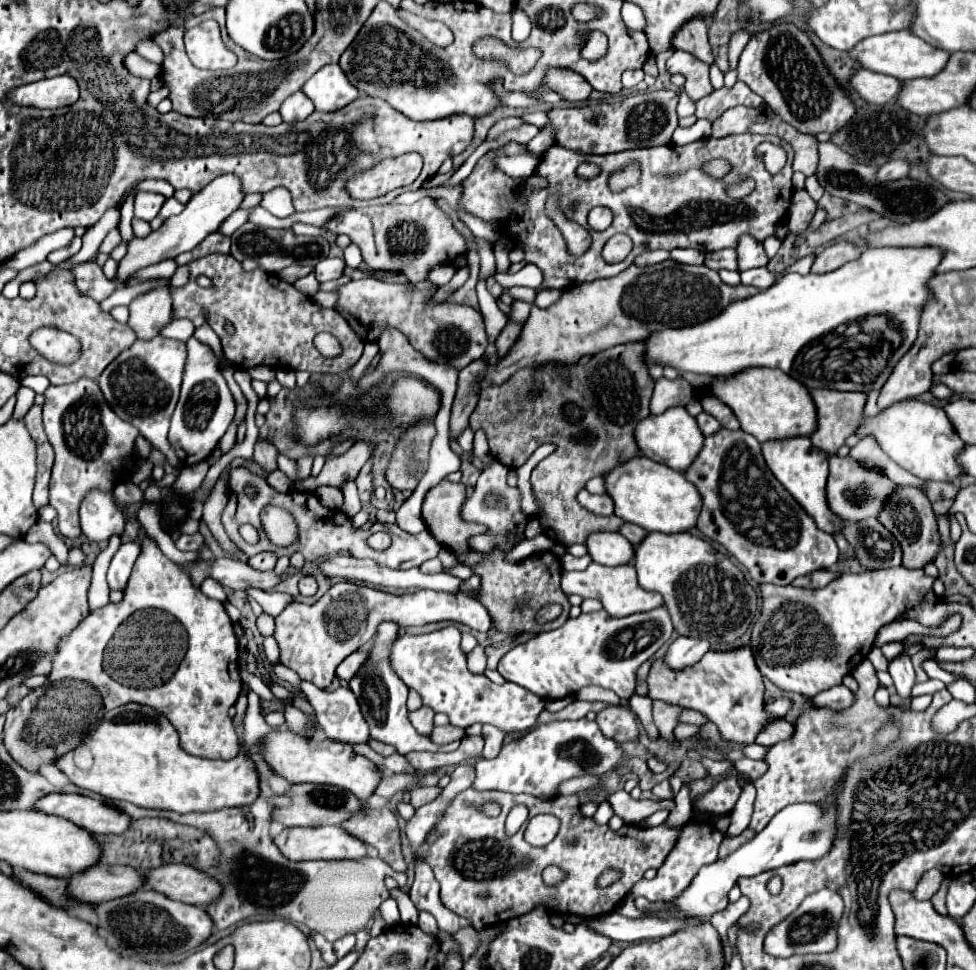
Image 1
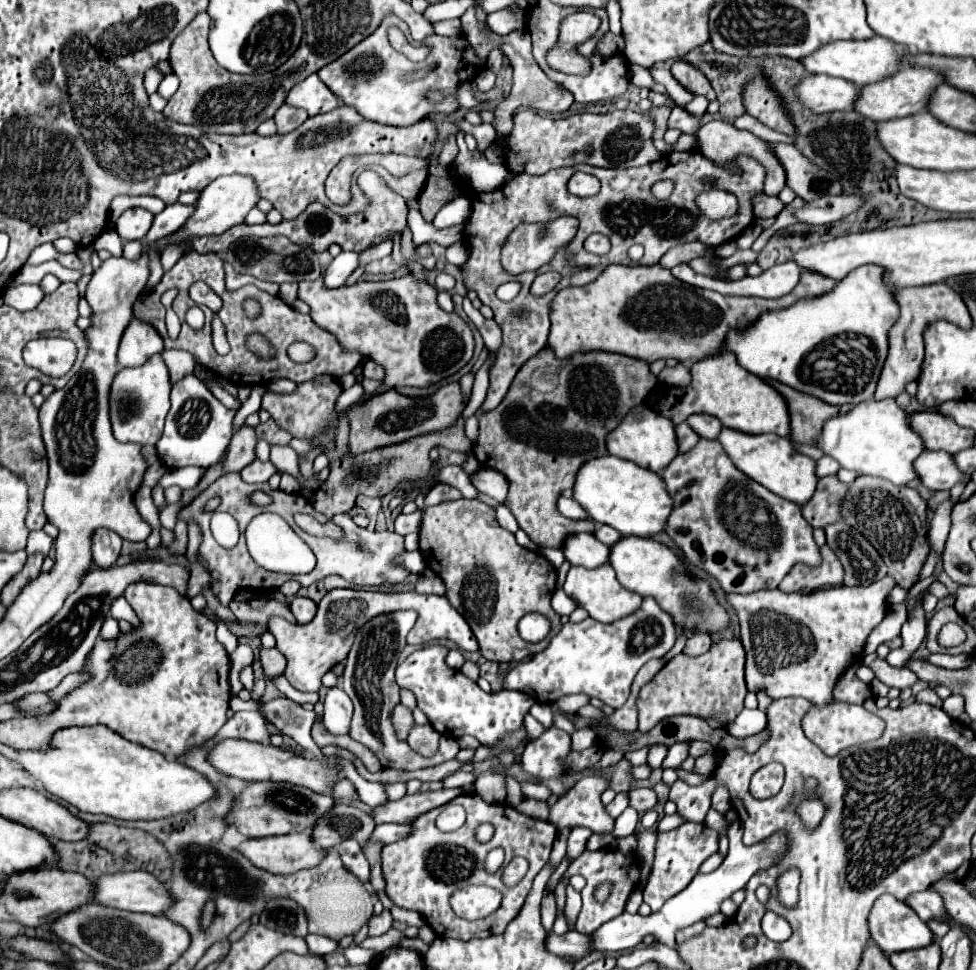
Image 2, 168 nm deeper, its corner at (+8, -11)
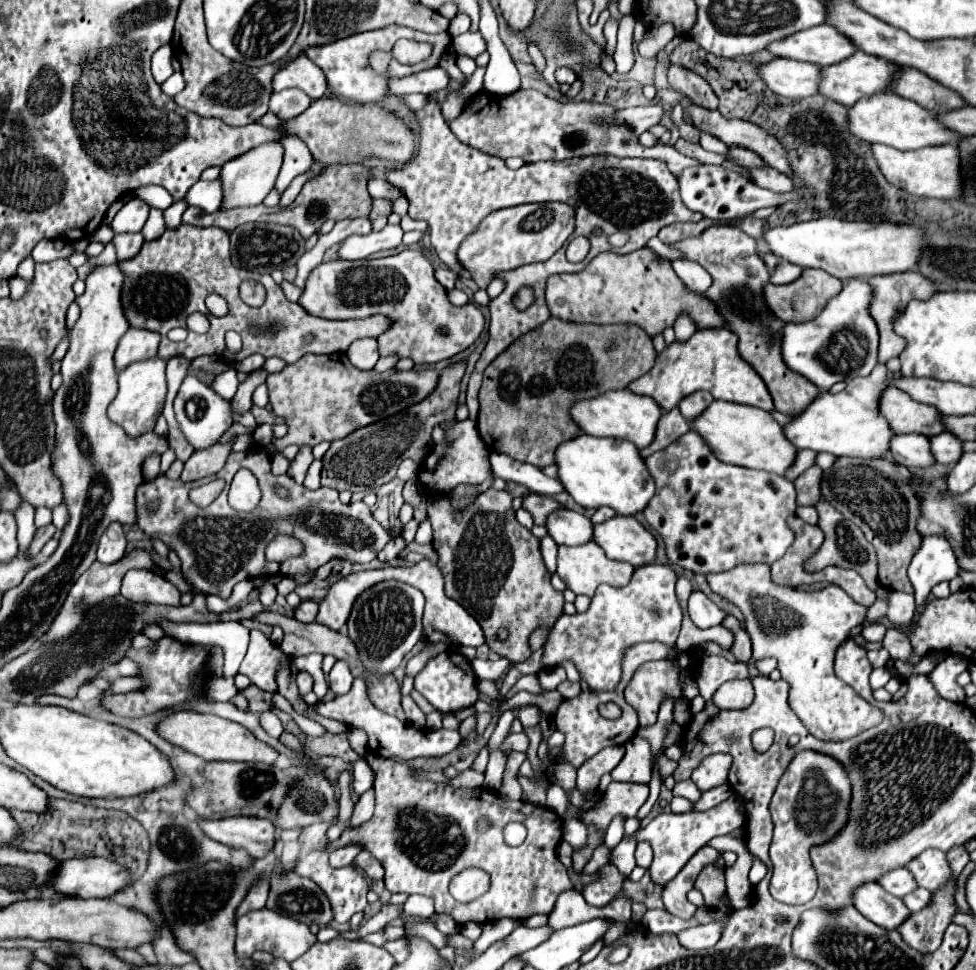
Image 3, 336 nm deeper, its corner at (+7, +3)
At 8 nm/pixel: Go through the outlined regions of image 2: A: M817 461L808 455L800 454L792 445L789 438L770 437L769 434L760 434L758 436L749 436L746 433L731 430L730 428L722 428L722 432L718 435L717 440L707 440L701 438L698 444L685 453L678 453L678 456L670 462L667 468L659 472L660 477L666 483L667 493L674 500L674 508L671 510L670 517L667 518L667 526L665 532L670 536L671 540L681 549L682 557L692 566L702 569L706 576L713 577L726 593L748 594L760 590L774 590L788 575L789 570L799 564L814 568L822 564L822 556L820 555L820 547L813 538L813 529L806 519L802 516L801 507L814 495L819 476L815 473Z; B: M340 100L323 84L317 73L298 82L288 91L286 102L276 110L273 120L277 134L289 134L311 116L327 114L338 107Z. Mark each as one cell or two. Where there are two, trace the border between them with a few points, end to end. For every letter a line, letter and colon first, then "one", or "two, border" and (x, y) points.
A: two, border (717, 438), (730, 460), (744, 473), (777, 495), (793, 501), (800, 507)
B: two, border (285, 104), (301, 107), (309, 116)

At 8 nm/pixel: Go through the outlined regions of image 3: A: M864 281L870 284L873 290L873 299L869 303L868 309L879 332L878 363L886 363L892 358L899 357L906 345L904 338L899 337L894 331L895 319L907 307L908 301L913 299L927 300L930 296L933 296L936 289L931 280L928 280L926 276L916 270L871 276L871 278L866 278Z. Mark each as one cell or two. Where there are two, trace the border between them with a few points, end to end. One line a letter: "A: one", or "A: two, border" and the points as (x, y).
A: one

